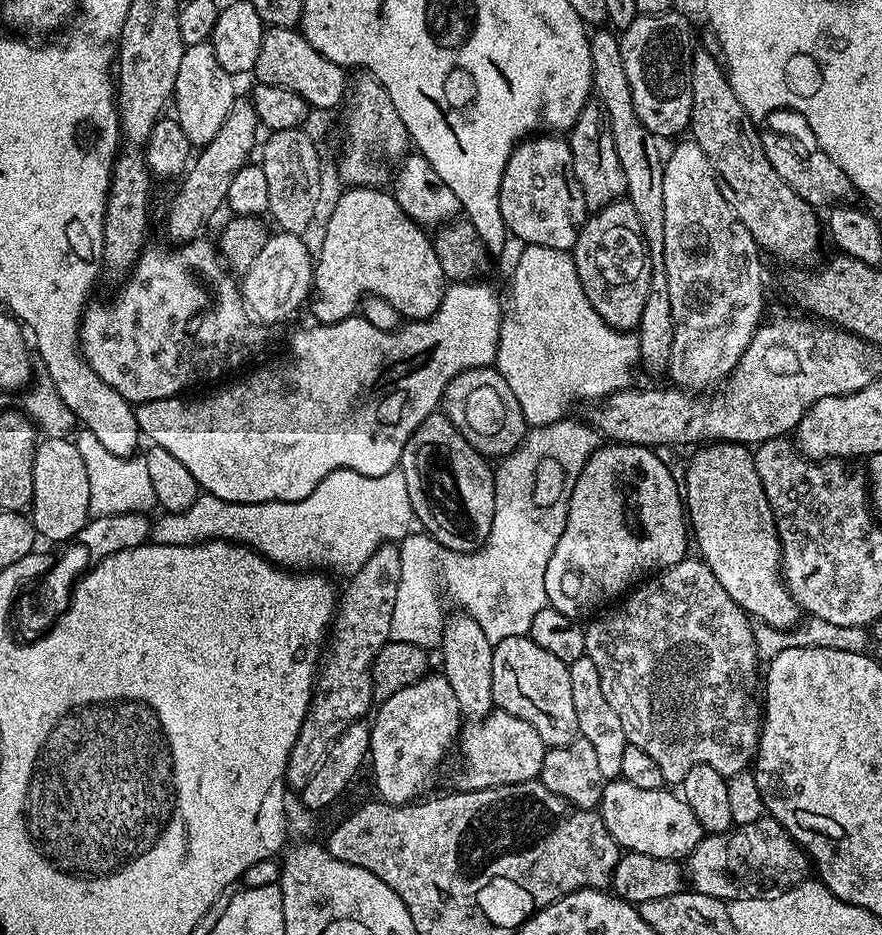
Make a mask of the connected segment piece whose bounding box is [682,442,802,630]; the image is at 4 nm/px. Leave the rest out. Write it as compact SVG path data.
M712 442L695 449L688 473L682 476L682 499L686 505L686 519L690 525L690 536L697 548L699 559L722 582L722 590L748 614L753 621L768 624L772 628L795 628L802 619L800 607L788 593L780 571L780 539L766 498L762 490L762 478L758 478L756 457L743 444L731 442Z

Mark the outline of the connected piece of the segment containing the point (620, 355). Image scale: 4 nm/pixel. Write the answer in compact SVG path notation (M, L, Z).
M530 244L521 249L520 257L517 258L516 265L512 268L512 297L506 300L506 318L500 321L500 345L496 351L494 366L500 371L502 378L506 378L506 386L510 386L510 390L514 390L514 398L518 398L518 406L522 410L524 421L532 428L541 428L555 420L565 419L571 413L568 411L571 410L575 400L599 402L605 396L613 396L616 392L627 389L633 383L631 381L632 371L640 364L640 337L635 331L620 332L617 328L611 328L600 317L598 310L594 310L594 306L590 306L590 298L586 298L586 290L582 290L582 282L578 282L578 270L572 261L571 251L563 252L537 244Z

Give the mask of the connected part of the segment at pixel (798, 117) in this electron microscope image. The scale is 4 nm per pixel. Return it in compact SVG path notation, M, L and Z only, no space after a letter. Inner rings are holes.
M778 108L766 117L763 124L760 141L766 158L770 166L778 170L778 178L782 178L782 182L786 182L786 186L790 186L790 190L794 190L798 198L817 210L828 210L857 199L858 193L850 178L846 178L844 171L830 159L830 154L814 147L814 128L802 114L791 112L789 108Z

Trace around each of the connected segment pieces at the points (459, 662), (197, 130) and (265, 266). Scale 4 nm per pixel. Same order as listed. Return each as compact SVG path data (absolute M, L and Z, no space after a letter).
M459 614L447 621L444 626L444 638L438 645L438 652L444 655L442 674L446 682L450 682L454 690L454 698L458 698L461 713L468 718L483 718L493 711L492 687L494 678L494 642L482 634L478 622L467 614Z
M211 43L190 44L185 47L182 62L178 66L174 119L182 134L186 134L189 145L209 144L218 134L218 130L222 130L222 122L226 122L226 114L230 114L230 106L238 99L236 84L237 81L232 75L222 70L218 58L214 58Z
M277 231L269 235L265 246L258 253L258 258L254 259L253 265L248 272L243 273L240 293L244 296L244 304L248 307L249 313L261 325L280 324L287 316L292 316L300 308L300 303L309 299L312 290L312 274L314 271L313 253L308 253L308 248L304 245L305 237L294 232Z

